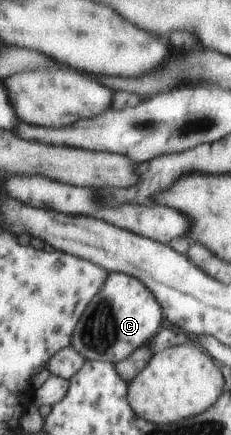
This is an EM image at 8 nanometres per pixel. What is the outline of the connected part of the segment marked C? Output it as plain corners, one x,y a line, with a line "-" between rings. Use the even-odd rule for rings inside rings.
108,271
104,288
82,315
74,333
72,348
83,354
85,361
118,363
131,357
137,349
148,345
159,333
162,324
162,308
150,290
140,279
120,272

